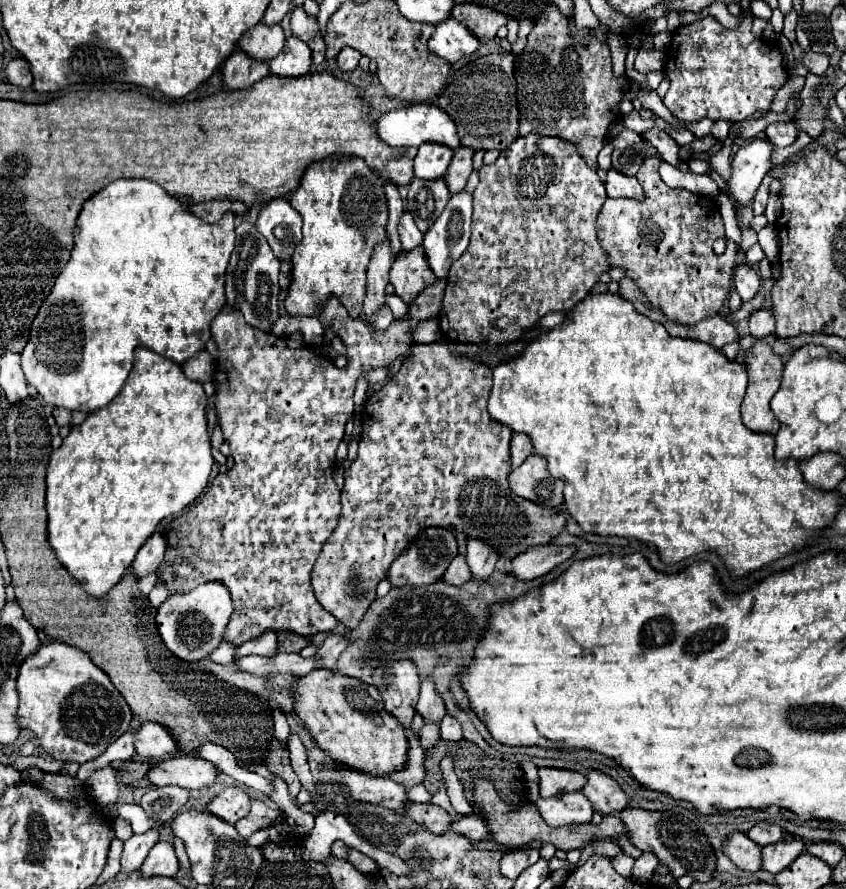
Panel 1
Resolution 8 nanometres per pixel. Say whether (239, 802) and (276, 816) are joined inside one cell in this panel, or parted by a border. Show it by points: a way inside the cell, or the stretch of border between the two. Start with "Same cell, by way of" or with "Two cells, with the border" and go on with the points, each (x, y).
Two cells, with the border (234, 825), (239, 820), (241, 820), (241, 818), (244, 818), (249, 813), (250, 799)

